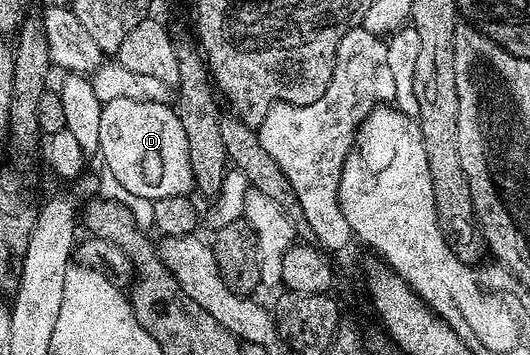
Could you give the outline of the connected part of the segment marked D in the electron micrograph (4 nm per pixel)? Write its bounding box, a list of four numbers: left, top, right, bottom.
[98,101,195,199]

